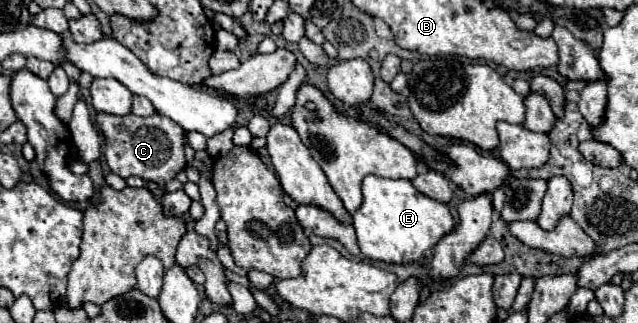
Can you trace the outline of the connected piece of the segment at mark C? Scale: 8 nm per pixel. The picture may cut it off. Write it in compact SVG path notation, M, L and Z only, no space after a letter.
M98 113L96 123L106 139L106 163L112 173L120 177L142 177L158 183L164 187L170 179L176 177L178 171L182 171L188 163L184 157L184 129L180 129L172 119L166 119L164 115L148 115L148 117L138 117L138 115L110 115L110 113Z

